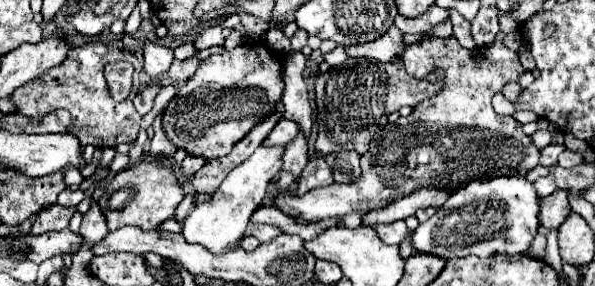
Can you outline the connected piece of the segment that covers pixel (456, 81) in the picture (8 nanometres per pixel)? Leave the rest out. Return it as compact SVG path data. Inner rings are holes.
M429 37L407 47L401 59L408 73L441 69L445 73L441 91L419 103L409 117L401 117L373 135L369 151L361 157L361 179L351 185L333 183L331 187L311 189L303 197L279 193L273 199L279 211L303 221L343 217L359 209L385 207L419 187L435 183L435 179L449 179L457 185L465 181L465 175L525 175L539 165L539 149L521 131L521 123L513 117L497 115L491 105L491 97L507 81L517 81L525 71L515 51L507 49L501 41L469 51L455 37Z

